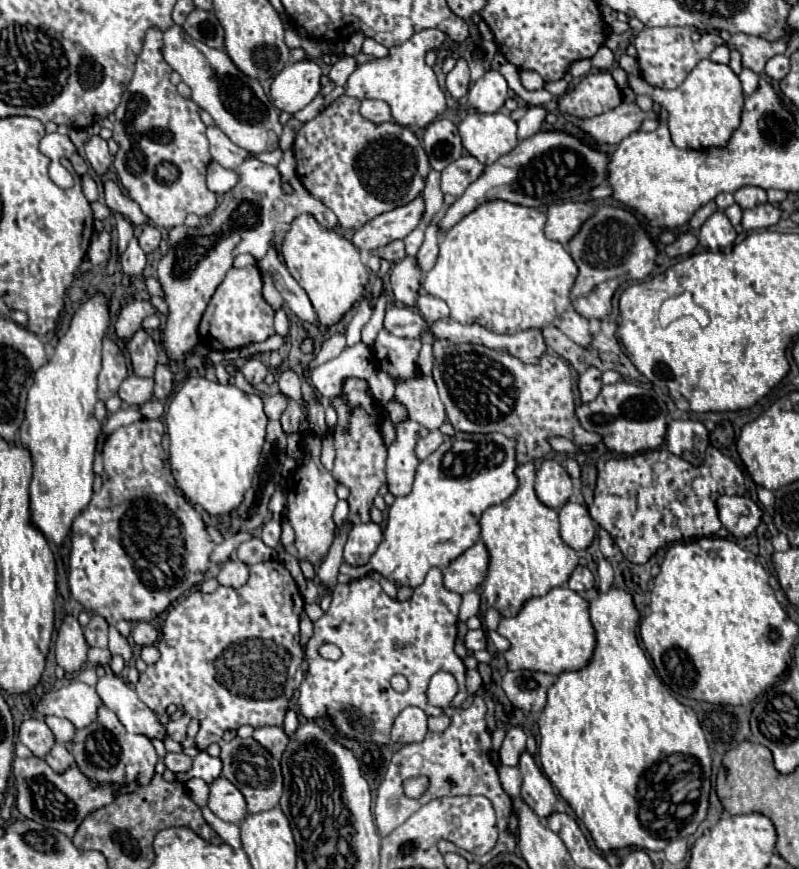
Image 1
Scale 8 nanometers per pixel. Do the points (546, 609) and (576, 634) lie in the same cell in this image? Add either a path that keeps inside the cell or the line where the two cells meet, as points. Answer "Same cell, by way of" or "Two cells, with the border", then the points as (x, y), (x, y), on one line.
Same cell, by way of (558, 625)

